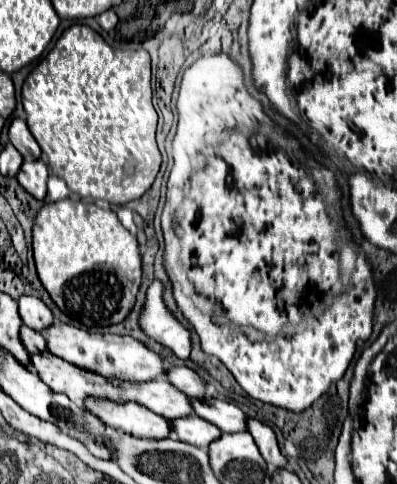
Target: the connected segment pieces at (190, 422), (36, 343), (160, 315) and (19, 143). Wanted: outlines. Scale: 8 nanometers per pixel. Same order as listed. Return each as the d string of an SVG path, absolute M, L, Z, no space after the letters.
M200 416L172 420L172 434L178 440L188 442L188 444L198 446L198 448L208 448L208 444L212 444L212 440L222 436L220 428L216 428L212 422L206 422Z
M28 326L20 328L20 340L22 340L22 344L24 344L24 348L28 352L42 352L42 350L46 350L44 336L40 332L28 328Z
M154 278L146 294L144 310L140 314L140 326L150 338L170 348L178 358L188 358L192 352L190 330L174 318L172 310L166 308L162 294L164 284L158 278Z
M22 118L12 120L8 134L10 134L10 142L22 154L24 160L38 160L40 158L42 150L40 150L38 142L30 134L30 130L28 130L28 126L26 126L26 122Z

